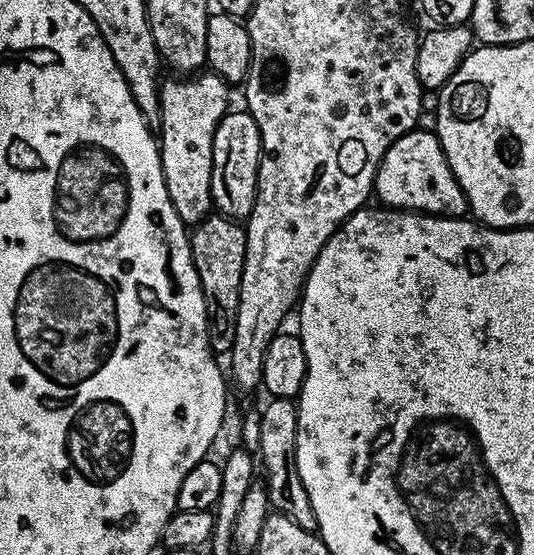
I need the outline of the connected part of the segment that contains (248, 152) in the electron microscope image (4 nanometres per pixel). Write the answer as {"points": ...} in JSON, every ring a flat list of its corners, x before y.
{"points":[[248,111,234,113,226,112,216,127,216,135,212,139,212,199,213,208,221,216,231,219,245,219,249,217,254,200,258,194,258,164,262,162,262,140,260,131,256,127,256,119]]}

